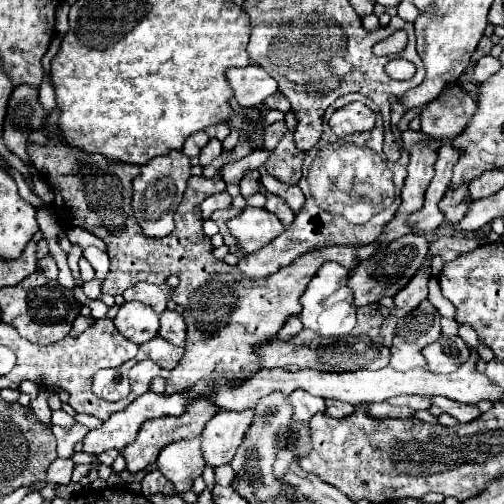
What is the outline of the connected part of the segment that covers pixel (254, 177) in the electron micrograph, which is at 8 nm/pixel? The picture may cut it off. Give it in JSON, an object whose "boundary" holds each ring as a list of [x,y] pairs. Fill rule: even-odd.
{"boundary":[[[253,170],[253,172],[249,172],[249,174],[245,174],[245,178],[241,180],[241,194],[243,194],[243,198],[247,200],[249,196],[253,196],[255,192],[259,192],[259,188],[261,188],[261,182],[259,182],[259,172],[257,170]]]}

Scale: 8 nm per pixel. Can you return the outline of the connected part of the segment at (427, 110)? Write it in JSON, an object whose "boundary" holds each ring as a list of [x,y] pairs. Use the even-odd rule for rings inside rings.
{"boundary":[[[451,84],[439,94],[439,98],[429,102],[421,110],[421,130],[445,142],[449,138],[457,138],[475,112],[475,100],[467,92]]]}

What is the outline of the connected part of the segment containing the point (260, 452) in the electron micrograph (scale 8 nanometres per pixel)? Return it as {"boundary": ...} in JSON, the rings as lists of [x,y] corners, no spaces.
{"boundary":[[[273,392],[257,402],[253,424],[245,432],[245,438],[231,460],[231,468],[235,472],[235,490],[247,502],[275,500],[281,494],[285,482],[275,478],[273,462],[277,460],[279,454],[279,444],[277,444],[279,428],[289,428],[291,420],[293,420],[293,406],[289,404],[289,398],[285,394]]]}

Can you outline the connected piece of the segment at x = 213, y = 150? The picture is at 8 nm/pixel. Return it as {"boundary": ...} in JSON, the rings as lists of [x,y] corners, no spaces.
{"boundary":[[[211,138],[209,142],[207,142],[207,146],[201,150],[201,154],[199,154],[199,158],[201,158],[201,166],[207,166],[207,164],[211,164],[215,158],[219,158],[221,156],[221,142],[217,140],[217,138]]]}

